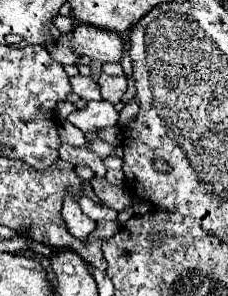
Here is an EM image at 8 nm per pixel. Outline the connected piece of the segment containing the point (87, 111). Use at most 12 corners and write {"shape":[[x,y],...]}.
{"shape":[[88,102],[68,122],[82,132],[114,126],[120,114],[112,102]]}

